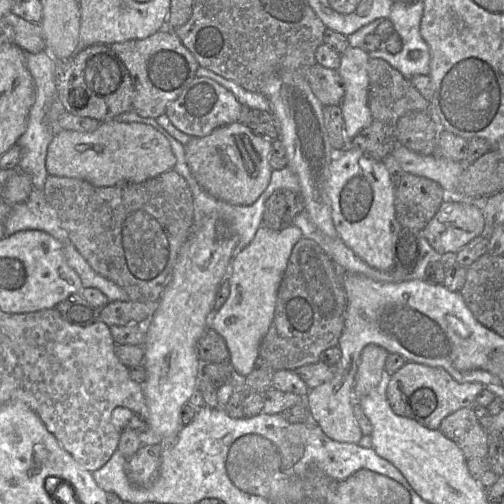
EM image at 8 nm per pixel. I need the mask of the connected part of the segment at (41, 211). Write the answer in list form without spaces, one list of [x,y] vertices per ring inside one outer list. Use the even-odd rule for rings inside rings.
[[[34,188],[29,198],[23,202],[10,206],[10,215],[5,221],[5,236],[27,230],[40,230],[48,233],[57,239],[65,248],[66,244],[73,244],[67,231],[61,226],[56,210],[46,200],[44,191]]]

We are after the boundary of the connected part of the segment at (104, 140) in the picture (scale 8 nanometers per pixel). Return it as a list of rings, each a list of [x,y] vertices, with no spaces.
[[[115,119],[101,122],[93,132],[55,132],[46,156],[50,175],[78,178],[97,187],[143,182],[174,169],[175,165],[171,145],[161,132],[145,123],[124,123]]]

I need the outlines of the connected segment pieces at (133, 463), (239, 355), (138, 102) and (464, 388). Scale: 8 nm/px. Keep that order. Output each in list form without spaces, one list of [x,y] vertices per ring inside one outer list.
[[[144,444],[127,459],[125,473],[130,485],[139,489],[152,487],[159,476],[161,456],[161,444]]]
[[[261,226],[253,240],[233,256],[230,295],[220,309],[211,312],[210,327],[224,338],[237,377],[247,377],[260,356],[260,345],[274,319],[277,292],[291,251],[302,237],[302,231],[295,226],[283,230]]]
[[[163,28],[145,39],[128,40],[109,46],[127,68],[134,87],[133,111],[157,119],[196,77],[199,63],[172,29]]]
[[[407,361],[390,376],[385,393],[389,405],[396,415],[413,419],[422,426],[436,430],[441,421],[461,408],[472,408],[476,397],[485,389],[477,382],[459,383],[439,367],[431,367]]]

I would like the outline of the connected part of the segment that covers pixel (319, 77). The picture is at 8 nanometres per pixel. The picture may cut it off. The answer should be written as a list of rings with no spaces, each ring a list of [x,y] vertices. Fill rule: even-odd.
[[[315,63],[307,72],[306,79],[323,106],[341,104],[345,89],[338,70]]]

